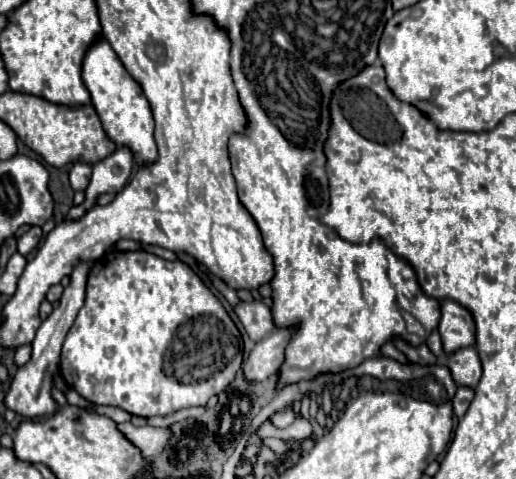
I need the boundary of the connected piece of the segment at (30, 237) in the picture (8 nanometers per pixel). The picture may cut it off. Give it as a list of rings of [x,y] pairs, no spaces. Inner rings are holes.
[[[33,226],[29,228],[19,240],[17,240],[17,252],[27,256],[31,250],[35,250],[41,241],[41,228],[39,226]]]

